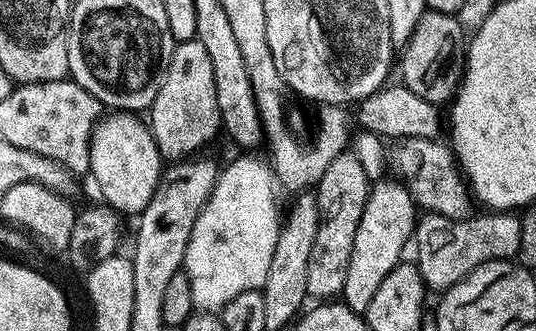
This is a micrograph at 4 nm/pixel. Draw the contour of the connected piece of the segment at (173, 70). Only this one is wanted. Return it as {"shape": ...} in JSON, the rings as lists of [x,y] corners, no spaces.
{"shape":[[[197,40],[180,41],[173,49],[173,57],[165,71],[165,80],[159,86],[159,94],[155,94],[153,105],[147,109],[147,123],[155,138],[155,146],[162,157],[169,162],[180,162],[198,155],[200,148],[205,148],[217,132],[222,131],[219,102],[215,102],[215,73],[211,71],[211,58],[207,49]]]}

